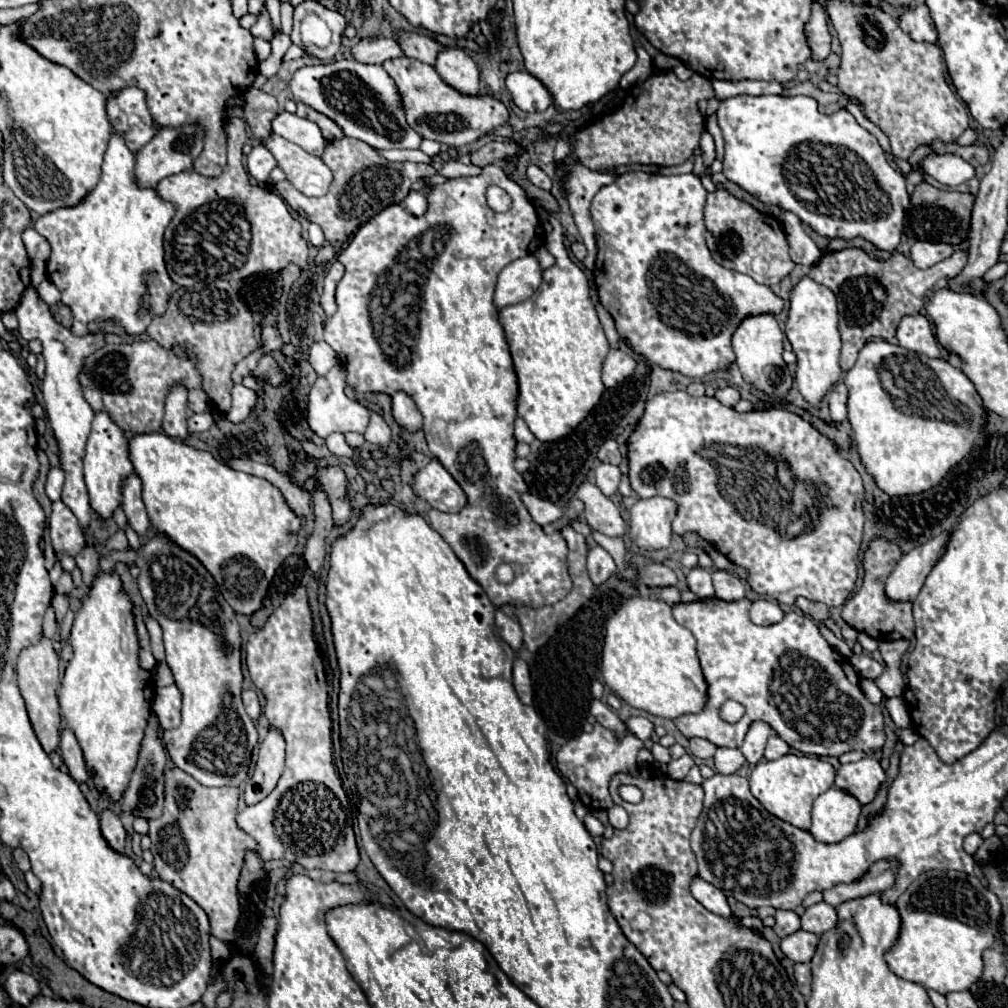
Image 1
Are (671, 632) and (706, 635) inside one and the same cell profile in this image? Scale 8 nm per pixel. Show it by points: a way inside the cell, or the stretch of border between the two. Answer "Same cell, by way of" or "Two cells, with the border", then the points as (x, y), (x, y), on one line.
Two cells, with the border (672, 606), (673, 615), (677, 623), (689, 629), (696, 639), (697, 655), (703, 668), (703, 675), (709, 684), (708, 690)

